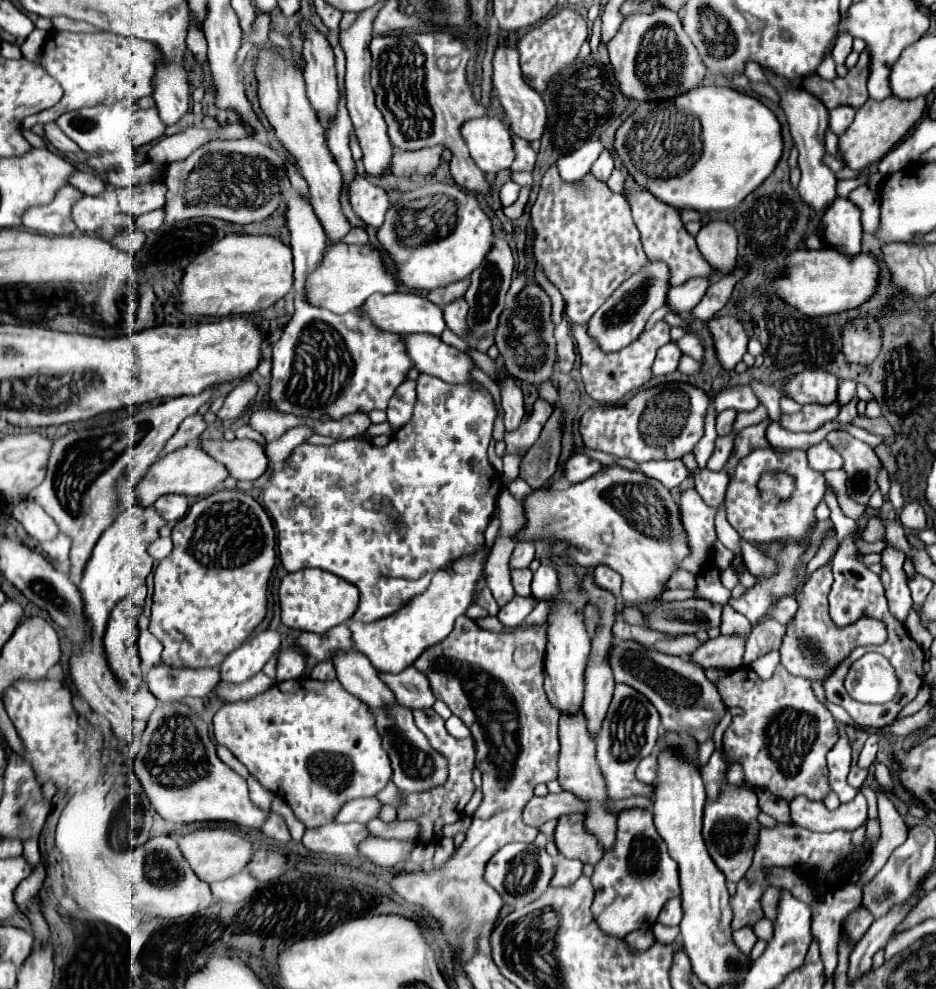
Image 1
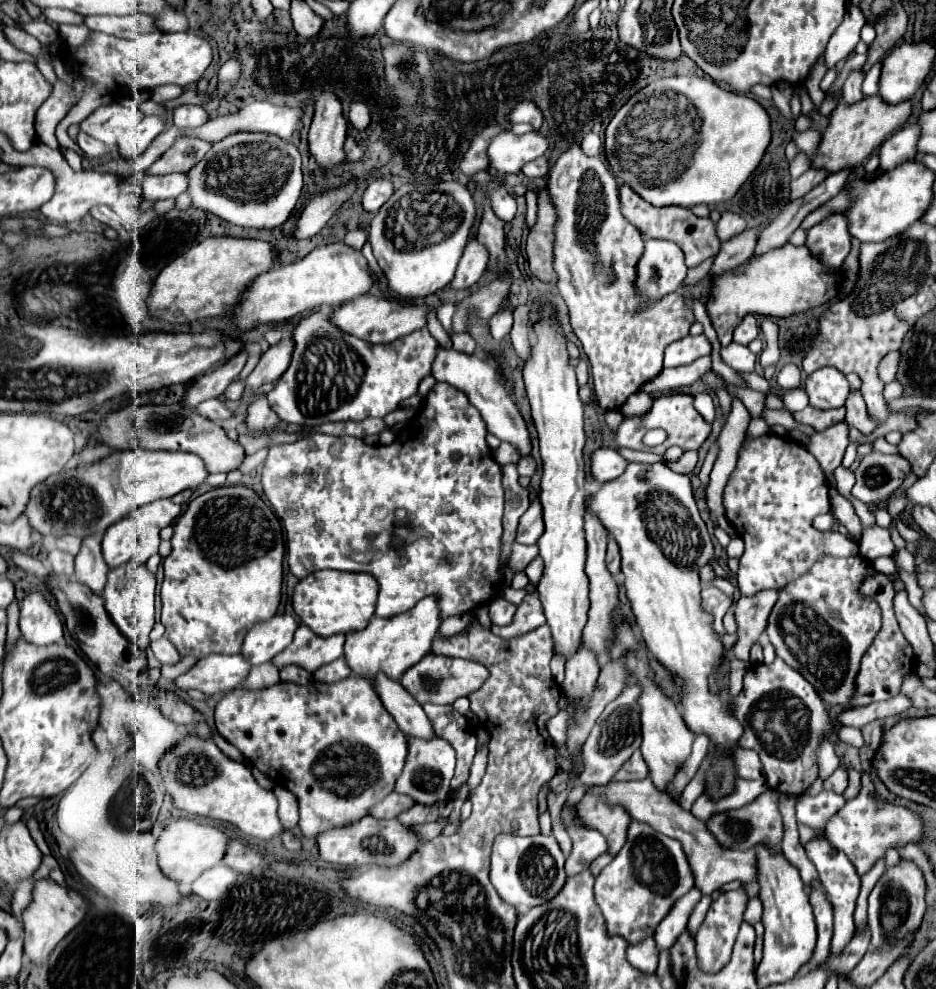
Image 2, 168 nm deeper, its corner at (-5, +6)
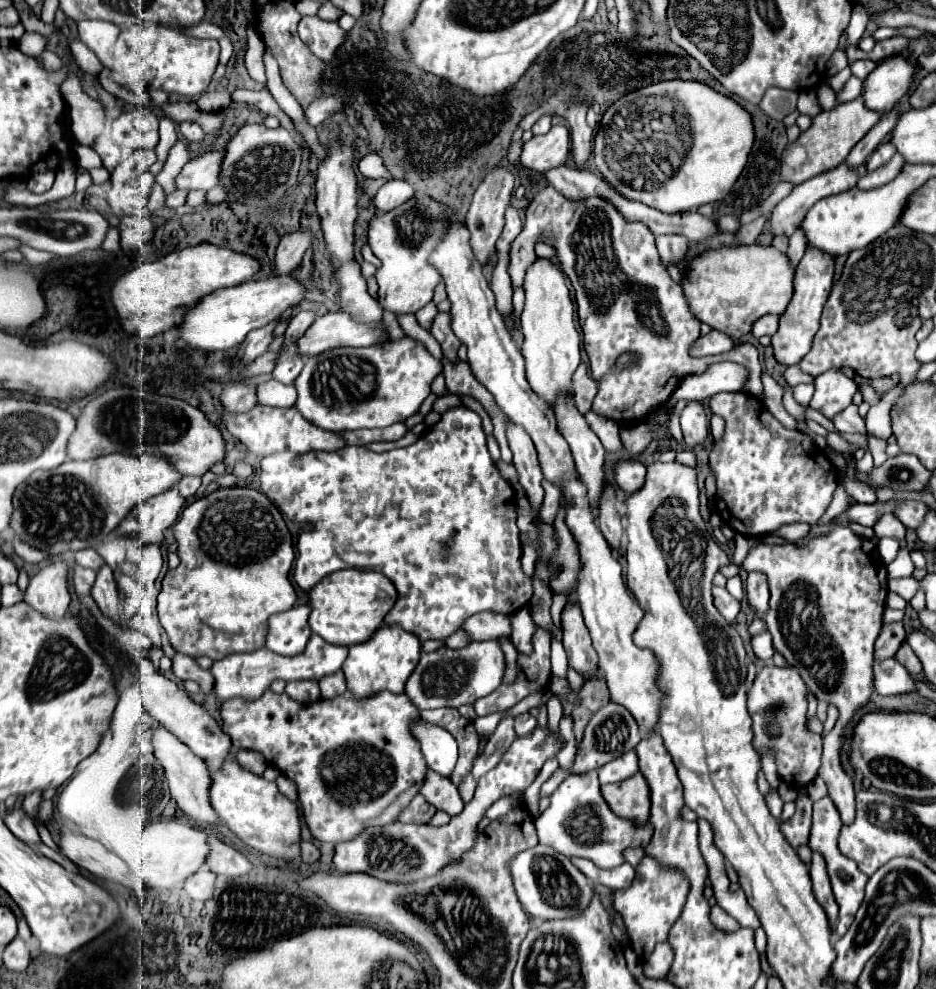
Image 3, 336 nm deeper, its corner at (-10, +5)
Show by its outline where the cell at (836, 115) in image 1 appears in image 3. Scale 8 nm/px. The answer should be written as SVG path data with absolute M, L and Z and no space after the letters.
M857 60L857 62L851 66L851 72L853 72L853 76L857 76L859 80L865 80L867 74L871 74L875 66L877 66L877 64L871 62L871 60Z

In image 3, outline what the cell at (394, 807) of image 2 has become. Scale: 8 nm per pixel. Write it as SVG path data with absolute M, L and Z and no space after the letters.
M417 794L411 802L409 802L409 806L399 814L399 822L401 824L427 824L429 822L429 818L435 814L437 810L435 810L435 806L431 806L421 794Z

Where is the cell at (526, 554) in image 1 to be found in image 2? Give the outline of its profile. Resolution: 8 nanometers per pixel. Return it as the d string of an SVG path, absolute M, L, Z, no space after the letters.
M538 495L530 501L528 511L520 517L516 541L522 545L536 545L540 535L544 533L544 519L542 519L542 505Z

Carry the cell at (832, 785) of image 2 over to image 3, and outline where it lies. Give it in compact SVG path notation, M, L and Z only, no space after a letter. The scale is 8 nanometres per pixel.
M815 778L815 782L807 786L807 792L809 792L809 796L813 800L819 800L819 798L823 798L823 796L829 794L829 790L827 790L827 786L825 786L825 782L821 778Z

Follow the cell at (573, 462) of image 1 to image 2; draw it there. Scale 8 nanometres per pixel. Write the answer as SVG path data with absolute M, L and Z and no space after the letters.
M602 447L592 455L592 475L600 483L620 477L626 471L626 465L628 461L612 447Z

